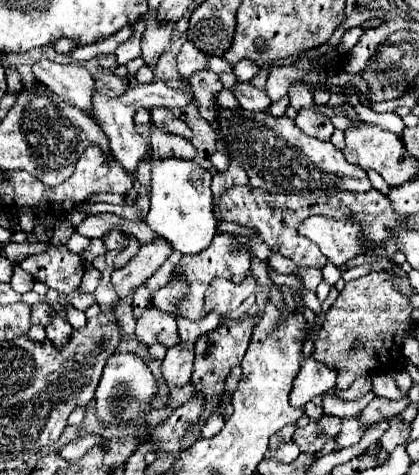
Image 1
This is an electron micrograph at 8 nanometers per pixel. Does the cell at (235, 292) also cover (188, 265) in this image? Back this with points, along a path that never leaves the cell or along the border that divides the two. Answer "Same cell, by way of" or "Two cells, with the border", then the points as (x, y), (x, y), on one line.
Two cells, with the border (205, 315), (205, 312), (203, 312), (205, 292), (209, 289), (210, 283), (214, 279), (224, 278), (229, 279), (232, 283), (241, 283), (250, 271)

